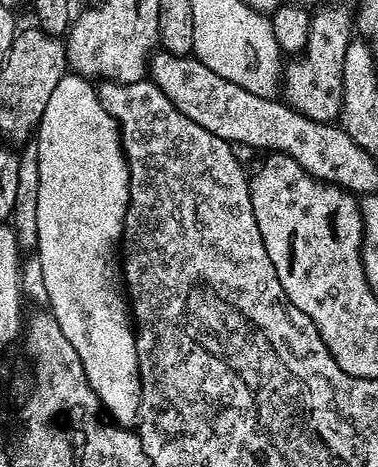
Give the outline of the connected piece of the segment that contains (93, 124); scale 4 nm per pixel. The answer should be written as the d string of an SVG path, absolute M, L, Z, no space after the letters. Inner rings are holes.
M67 72L55 84L51 92L51 100L47 100L47 108L43 108L41 122L35 131L35 145L39 160L39 236L35 247L35 255L41 261L41 282L45 285L45 294L49 297L48 309L55 316L59 328L63 328L63 336L71 340L71 348L79 352L79 360L83 364L83 372L95 392L101 409L116 425L133 428L138 425L141 412L141 377L139 376L139 356L137 355L137 336L134 323L131 321L131 307L127 301L127 291L123 281L123 266L119 261L119 243L125 227L125 213L129 203L129 169L125 163L125 150L121 147L121 130L117 121L103 108L97 99L97 91L90 79L82 74Z

